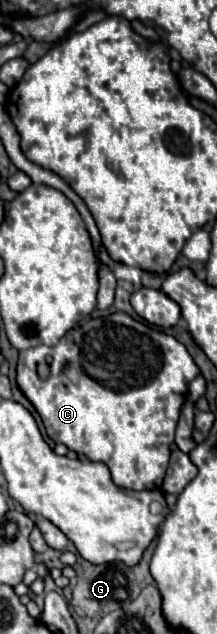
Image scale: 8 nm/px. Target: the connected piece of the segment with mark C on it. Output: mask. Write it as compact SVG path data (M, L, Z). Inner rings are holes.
M112 313L112 315L106 315L106 317L90 317L86 321L82 321L78 327L74 327L72 331L68 331L68 335L64 335L64 339L60 339L58 345L54 347L48 347L48 345L38 345L38 347L32 347L28 351L22 351L20 353L20 359L18 359L18 365L16 365L16 383L20 387L20 391L26 395L26 399L34 405L34 409L38 411L42 423L44 423L44 429L46 429L46 435L56 441L56 443L64 443L70 451L76 451L80 455L86 455L90 461L102 461L110 473L112 473L112 481L118 485L118 487L124 487L124 489L132 489L132 491L154 491L154 489L160 489L160 483L164 481L164 471L168 467L168 459L170 459L170 445L174 443L174 431L176 431L176 423L178 423L178 417L180 417L180 409L186 401L186 391L188 391L188 383L190 379L194 379L198 375L198 367L194 363L194 359L190 357L188 349L176 341L172 335L166 335L158 329L152 329L148 327L146 323L142 321L136 321L132 319L130 315L126 313ZM38 363L46 363L48 369L50 369L50 375L46 379L40 379L38 377ZM68 367L80 367L84 371L82 379L78 385L72 385L70 379L66 377L66 369Z

